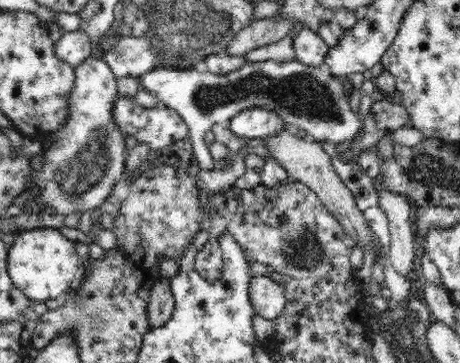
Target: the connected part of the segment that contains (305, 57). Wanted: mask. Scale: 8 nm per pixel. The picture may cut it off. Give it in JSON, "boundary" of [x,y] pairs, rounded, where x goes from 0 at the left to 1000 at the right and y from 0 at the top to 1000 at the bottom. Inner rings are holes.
{"boundary":[[[659,74],[635,105],[641,163],[672,185],[693,185],[707,174],[707,157],[715,149],[715,127],[689,88]]]}

